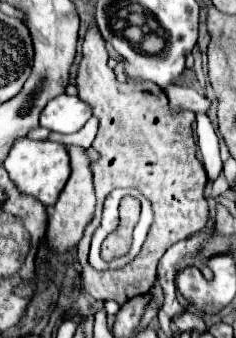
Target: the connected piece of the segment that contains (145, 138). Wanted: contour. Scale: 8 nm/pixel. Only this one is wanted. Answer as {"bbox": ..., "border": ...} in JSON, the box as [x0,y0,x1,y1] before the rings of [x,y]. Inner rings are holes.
{"bbox":[75,24,209,304],"border":[[[89,24],[83,40],[83,58],[77,68],[75,86],[79,90],[79,98],[87,102],[93,110],[93,116],[99,118],[99,130],[93,140],[93,148],[101,154],[101,158],[91,164],[97,208],[93,222],[85,228],[85,234],[77,246],[77,258],[83,266],[81,286],[97,300],[117,300],[123,304],[133,296],[149,292],[157,280],[157,262],[169,246],[205,228],[209,218],[207,200],[203,196],[207,174],[203,162],[197,160],[197,142],[193,134],[195,114],[191,110],[173,112],[165,92],[153,82],[117,82],[113,70],[107,66],[107,58],[109,52],[101,32],[95,24]],[[115,188],[137,188],[151,202],[155,220],[141,252],[133,262],[119,270],[95,270],[87,260],[89,244],[101,220],[103,200]]]}

